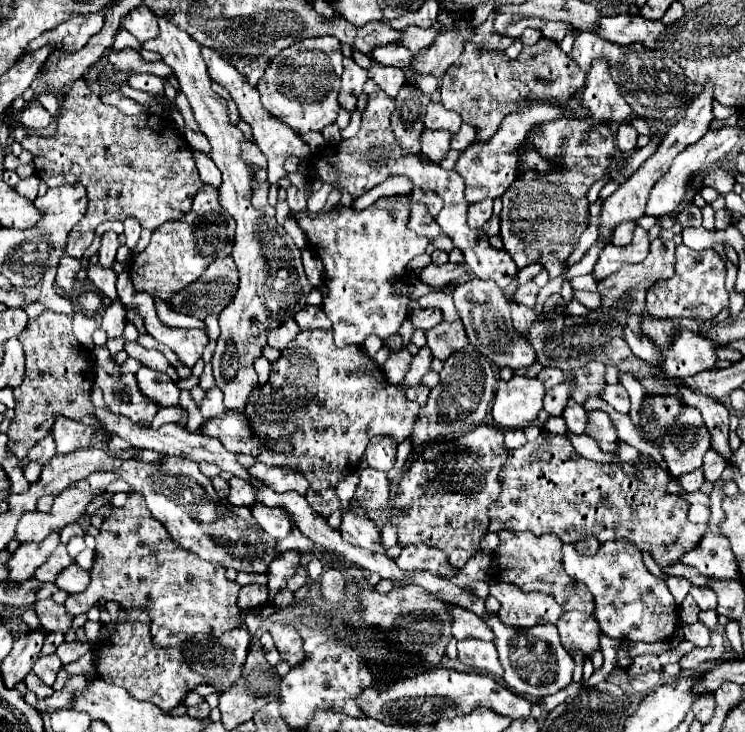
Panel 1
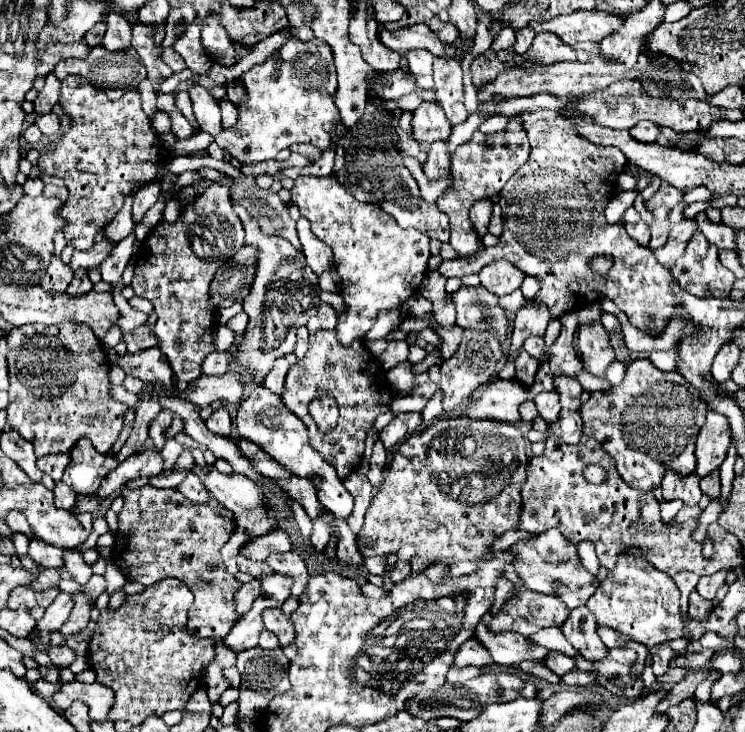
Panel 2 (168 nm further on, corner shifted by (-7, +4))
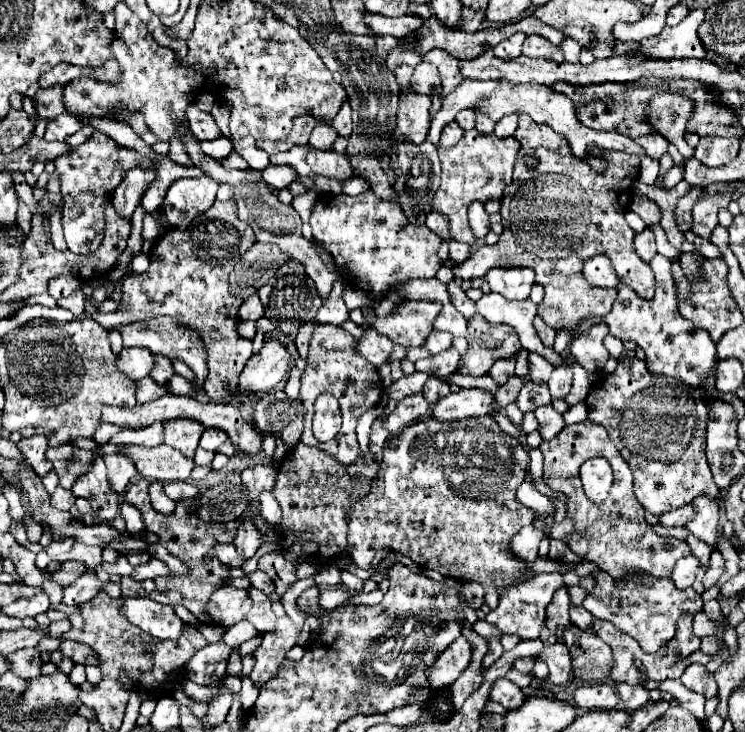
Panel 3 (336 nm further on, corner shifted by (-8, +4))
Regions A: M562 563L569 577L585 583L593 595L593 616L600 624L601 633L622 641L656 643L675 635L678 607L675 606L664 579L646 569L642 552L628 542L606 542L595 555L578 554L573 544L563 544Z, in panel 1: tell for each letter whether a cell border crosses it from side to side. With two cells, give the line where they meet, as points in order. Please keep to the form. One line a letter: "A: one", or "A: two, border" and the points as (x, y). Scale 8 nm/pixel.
A: one

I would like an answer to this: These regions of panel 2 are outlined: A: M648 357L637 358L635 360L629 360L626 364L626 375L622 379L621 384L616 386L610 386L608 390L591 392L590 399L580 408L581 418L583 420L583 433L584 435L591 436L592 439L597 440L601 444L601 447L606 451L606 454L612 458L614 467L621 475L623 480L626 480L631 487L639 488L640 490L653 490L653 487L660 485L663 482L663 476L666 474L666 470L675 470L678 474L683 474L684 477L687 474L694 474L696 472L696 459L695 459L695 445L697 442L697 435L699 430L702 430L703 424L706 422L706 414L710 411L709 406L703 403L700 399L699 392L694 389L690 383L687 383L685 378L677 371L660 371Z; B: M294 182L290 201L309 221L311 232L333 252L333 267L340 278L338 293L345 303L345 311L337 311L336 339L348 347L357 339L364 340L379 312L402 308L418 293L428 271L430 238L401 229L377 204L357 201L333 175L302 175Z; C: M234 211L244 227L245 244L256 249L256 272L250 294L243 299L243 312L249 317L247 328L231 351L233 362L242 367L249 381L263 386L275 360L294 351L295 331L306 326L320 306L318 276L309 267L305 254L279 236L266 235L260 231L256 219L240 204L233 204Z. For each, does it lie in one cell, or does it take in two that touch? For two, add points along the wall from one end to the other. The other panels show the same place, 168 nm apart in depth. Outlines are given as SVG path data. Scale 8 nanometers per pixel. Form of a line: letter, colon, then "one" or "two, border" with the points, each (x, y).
A: one
B: one
C: one

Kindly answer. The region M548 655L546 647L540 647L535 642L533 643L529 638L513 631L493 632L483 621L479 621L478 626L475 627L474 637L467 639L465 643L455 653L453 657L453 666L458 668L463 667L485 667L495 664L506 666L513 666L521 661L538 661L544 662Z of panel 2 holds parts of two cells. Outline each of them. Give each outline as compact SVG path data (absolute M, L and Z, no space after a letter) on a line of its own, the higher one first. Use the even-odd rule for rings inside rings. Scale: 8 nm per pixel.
M483 621L475 627L474 637L489 650L495 664L513 666L521 661L544 662L546 647L540 647L529 638L513 631L493 632Z
M476 637L462 643L453 657L453 666L458 668L468 666L481 668L493 662L489 650Z

